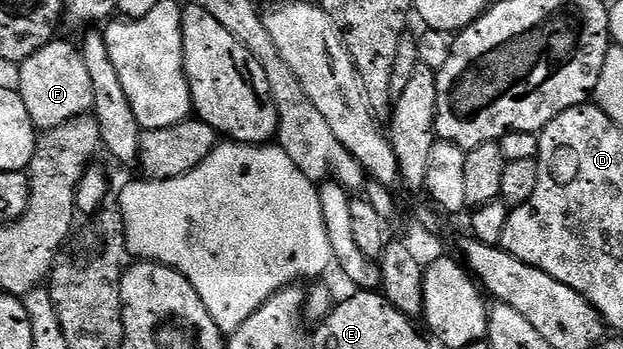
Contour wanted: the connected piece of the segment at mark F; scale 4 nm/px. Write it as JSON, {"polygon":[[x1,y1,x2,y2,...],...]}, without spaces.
{"polygon":[[56,38,50,40,37,54,18,65,19,97,25,102,25,110,29,110,29,118,36,129,56,128,78,116,86,116,95,107,93,81,89,78,89,70,85,67,85,58,78,47,75,48,67,40]]}

